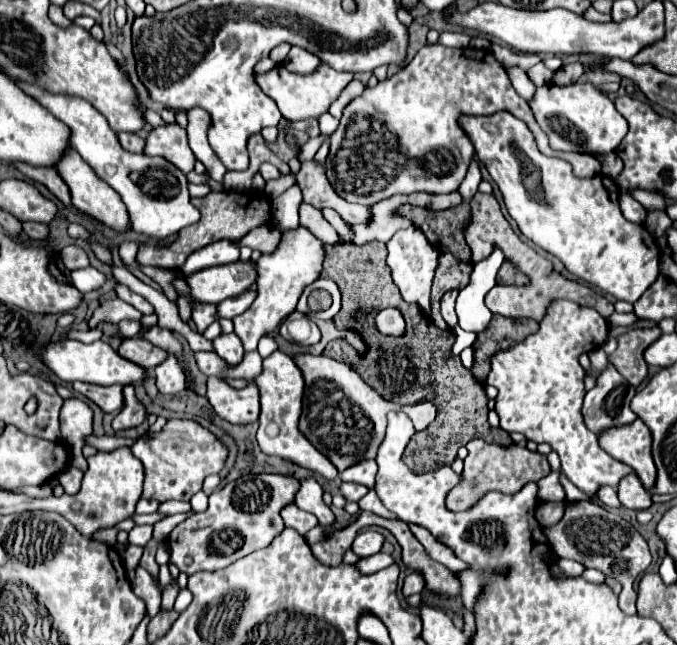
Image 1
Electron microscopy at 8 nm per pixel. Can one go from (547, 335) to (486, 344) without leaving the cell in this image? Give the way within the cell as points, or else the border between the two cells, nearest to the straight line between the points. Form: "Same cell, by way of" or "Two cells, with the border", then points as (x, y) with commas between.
Two cells, with the border (492, 358), (499, 351), (508, 348), (513, 348), (516, 344), (523, 342), (528, 336), (530, 336), (530, 334), (535, 334), (539, 330), (539, 323)

